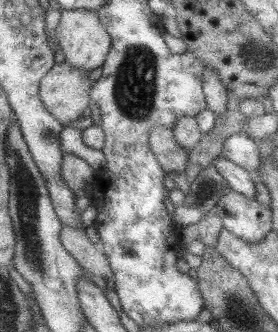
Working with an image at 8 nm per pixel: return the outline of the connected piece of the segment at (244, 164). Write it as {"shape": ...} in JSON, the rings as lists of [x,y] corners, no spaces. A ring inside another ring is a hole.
{"shape":[[[232,134],[225,138],[222,144],[220,157],[229,160],[233,164],[248,170],[251,174],[261,167],[261,160],[258,154],[258,146],[254,140],[247,135]]]}

